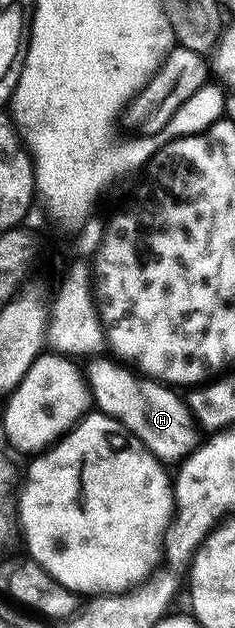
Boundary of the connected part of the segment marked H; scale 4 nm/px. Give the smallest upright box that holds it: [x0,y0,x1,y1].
[85,356,201,463]

